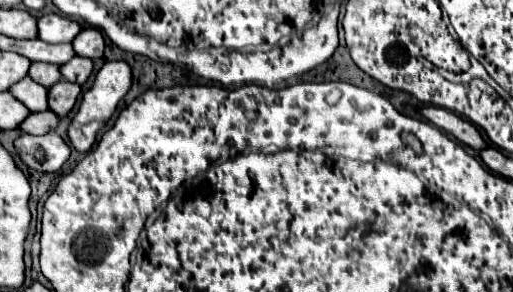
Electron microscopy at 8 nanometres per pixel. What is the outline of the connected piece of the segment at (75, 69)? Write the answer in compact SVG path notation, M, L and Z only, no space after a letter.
M75 55L69 63L61 65L63 79L79 83L79 85L83 85L89 79L91 73L93 73L93 61L85 59L85 57L79 57L79 55Z

